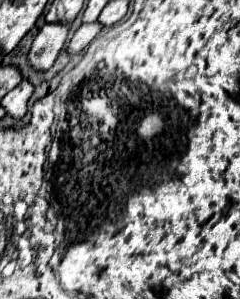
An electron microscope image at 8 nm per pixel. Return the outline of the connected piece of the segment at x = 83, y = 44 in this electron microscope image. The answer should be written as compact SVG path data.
M100 23L80 25L80 29L74 33L74 37L72 37L70 43L68 43L68 49L66 49L68 55L78 55L78 53L82 53L100 31L102 31L102 25L100 25Z

